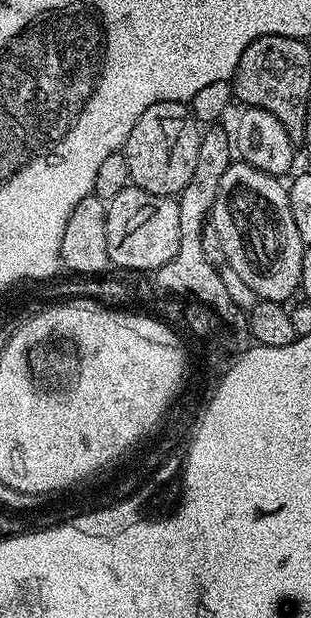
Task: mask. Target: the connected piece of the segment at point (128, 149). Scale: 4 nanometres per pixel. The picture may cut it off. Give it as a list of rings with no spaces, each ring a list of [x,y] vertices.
[[[163,101],[151,105],[147,113],[135,121],[123,148],[127,169],[131,169],[130,184],[156,195],[180,195],[187,181],[191,181],[191,173],[195,173],[202,134],[202,128],[194,119],[192,110],[184,102]]]

